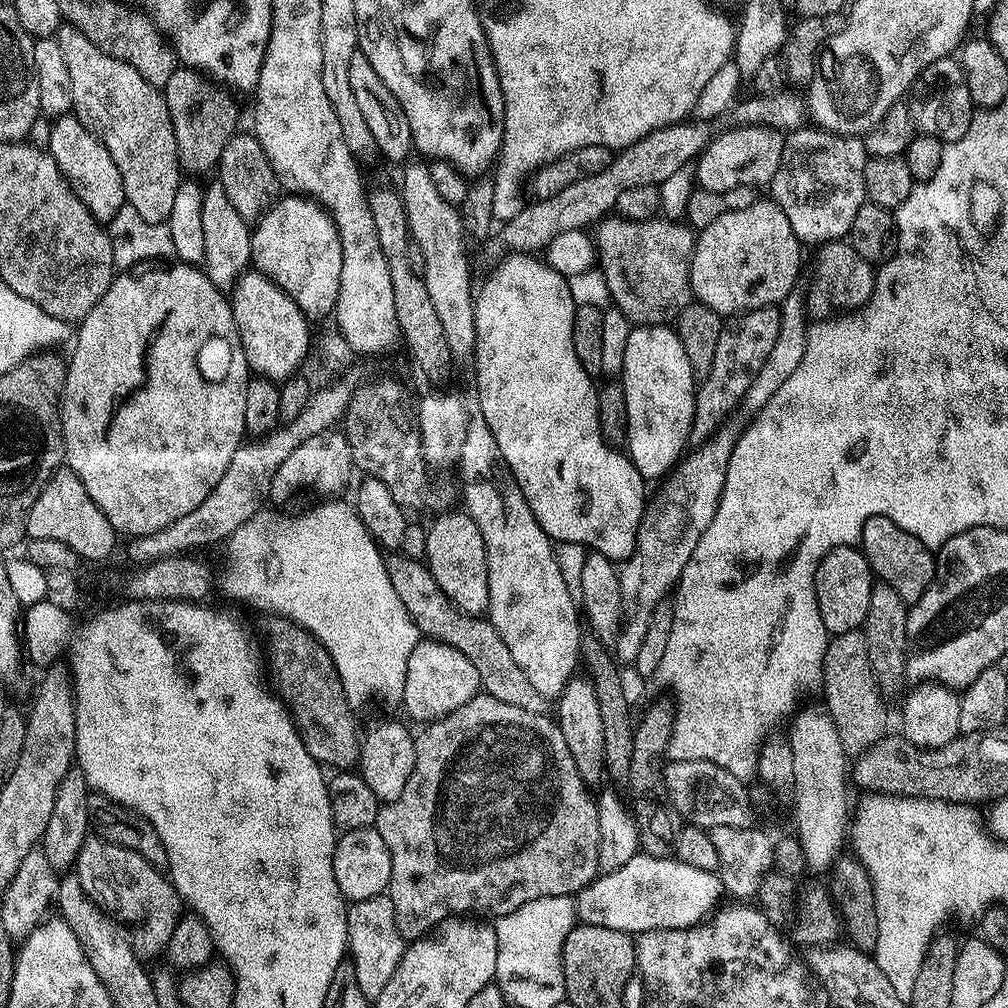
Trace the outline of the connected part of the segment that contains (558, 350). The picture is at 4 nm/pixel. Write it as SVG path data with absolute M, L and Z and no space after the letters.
M532 254L507 255L500 269L475 293L478 410L490 426L502 458L545 534L553 541L583 544L607 560L623 562L636 549L636 536L646 519L646 481L627 455L605 440L600 429L597 385L582 370L578 354L574 354L572 327L577 302L570 294L568 277L536 259Z

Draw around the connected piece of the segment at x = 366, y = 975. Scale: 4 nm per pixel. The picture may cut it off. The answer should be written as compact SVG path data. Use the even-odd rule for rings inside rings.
M385 894L365 900L353 900L347 905L347 909L346 952L354 966L354 974L358 978L358 987L362 994L366 994L368 1000L376 1002L380 995L383 997L389 991L390 985L397 979L400 960L406 954L404 935L398 930L398 922L394 922L394 902L390 902Z

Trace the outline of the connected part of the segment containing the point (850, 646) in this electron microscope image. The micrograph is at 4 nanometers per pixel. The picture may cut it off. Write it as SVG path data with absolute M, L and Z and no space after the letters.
M863 631L847 632L832 636L824 655L822 681L824 680L824 701L829 718L842 738L842 746L849 757L855 758L870 746L874 746L889 731L888 716L884 713L881 689L876 686L872 675L868 647Z

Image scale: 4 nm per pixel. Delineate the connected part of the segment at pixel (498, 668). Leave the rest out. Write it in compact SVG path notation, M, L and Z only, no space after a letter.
M392 554L387 557L386 563L390 582L394 585L398 599L401 600L402 606L406 606L406 614L410 614L421 637L450 646L458 650L458 654L466 654L466 658L474 662L474 670L478 670L481 689L487 695L498 698L498 702L510 702L510 706L518 706L522 710L541 714L549 711L549 701L542 694L538 694L530 678L522 674L522 666L514 662L506 642L502 642L491 620L473 618L457 610L450 602L450 598L442 594L438 582L434 582L434 574L430 574L424 560L411 560L409 556L403 554Z

